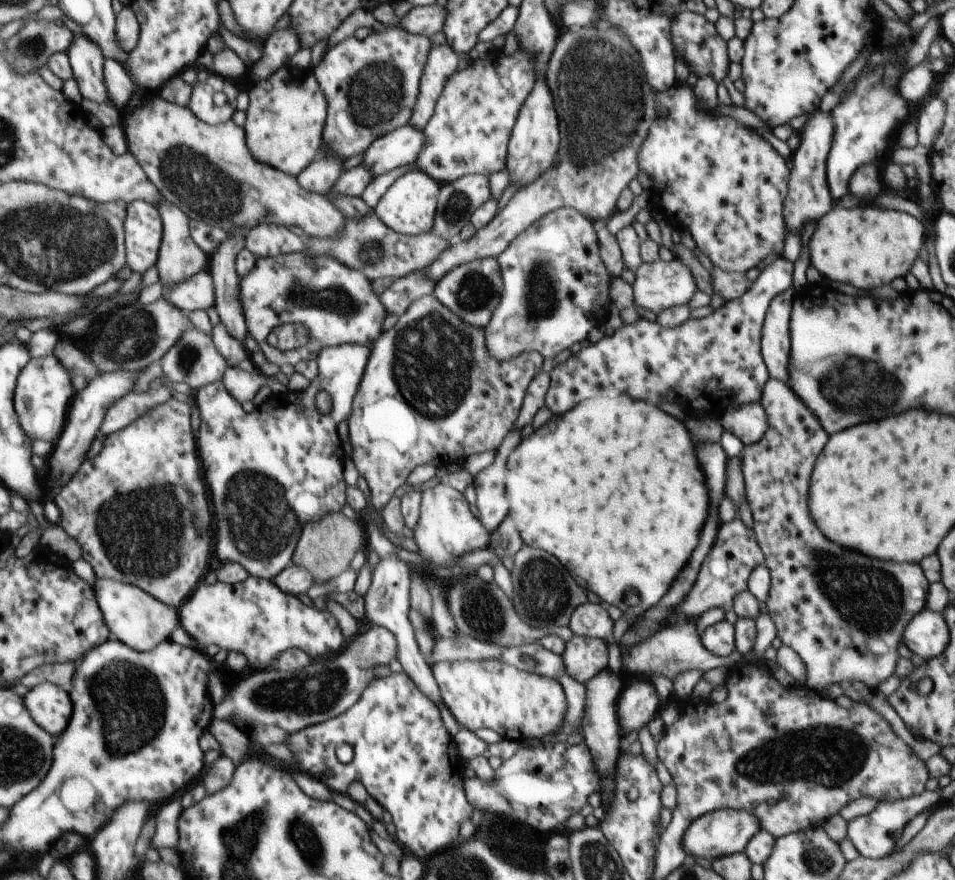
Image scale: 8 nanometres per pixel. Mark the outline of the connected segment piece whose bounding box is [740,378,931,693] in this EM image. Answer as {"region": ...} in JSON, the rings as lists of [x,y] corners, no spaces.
{"region":[[[770,378],[766,382],[761,405],[769,421],[768,430],[766,430],[766,434],[764,434],[762,440],[758,440],[756,444],[744,445],[740,457],[741,462],[746,462],[745,496],[753,514],[754,524],[752,528],[758,546],[760,546],[764,554],[765,564],[771,576],[770,592],[768,593],[766,606],[768,607],[768,614],[770,614],[772,622],[776,625],[776,634],[782,640],[783,645],[790,646],[804,661],[806,667],[805,686],[814,693],[820,692],[829,686],[834,686],[834,683],[839,682],[864,682],[869,688],[879,690],[878,687],[882,686],[882,682],[886,682],[886,678],[895,674],[898,660],[902,658],[902,644],[905,641],[905,629],[908,628],[909,622],[925,609],[931,582],[925,574],[924,568],[919,563],[896,564],[896,562],[884,562],[884,560],[874,560],[874,558],[862,556],[862,554],[858,554],[854,550],[848,550],[844,546],[840,550],[838,544],[830,542],[818,530],[818,526],[814,524],[814,520],[810,516],[810,510],[808,510],[808,490],[810,490],[810,478],[814,470],[814,463],[818,456],[820,456],[824,444],[828,442],[828,432],[821,425],[821,421],[814,414],[814,411],[801,398],[798,398],[797,394],[794,394],[793,389],[787,383],[780,382],[776,378]]]}

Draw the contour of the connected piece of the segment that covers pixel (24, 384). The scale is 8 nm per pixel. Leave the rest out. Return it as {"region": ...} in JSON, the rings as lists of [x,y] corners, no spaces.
{"region":[[[56,356],[33,358],[22,371],[14,394],[14,408],[30,438],[59,442],[66,430],[68,414],[77,398],[77,393],[68,370]]]}

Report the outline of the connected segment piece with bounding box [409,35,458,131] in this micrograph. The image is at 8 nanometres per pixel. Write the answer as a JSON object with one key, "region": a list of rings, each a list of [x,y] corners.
{"region":[[[441,35],[436,39],[421,81],[420,96],[417,97],[416,108],[413,109],[412,120],[409,121],[410,126],[423,131],[436,112],[437,102],[444,92],[445,85],[458,70],[457,51],[443,41]]]}

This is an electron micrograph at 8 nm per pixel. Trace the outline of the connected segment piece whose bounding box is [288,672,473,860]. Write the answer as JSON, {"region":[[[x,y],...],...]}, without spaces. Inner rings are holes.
{"region":[[[405,672],[392,673],[390,676],[386,676],[386,678],[375,678],[370,682],[369,688],[365,690],[361,700],[358,701],[358,704],[354,706],[352,710],[348,710],[346,714],[342,714],[342,716],[338,716],[338,718],[334,718],[334,720],[329,720],[328,722],[320,723],[319,725],[309,726],[300,732],[294,732],[294,734],[291,734],[290,742],[288,742],[288,748],[292,749],[292,752],[296,754],[296,760],[298,760],[298,766],[294,764],[292,766],[293,770],[298,770],[310,774],[310,776],[314,775],[315,777],[321,778],[334,790],[334,792],[348,795],[350,784],[353,782],[362,783],[364,788],[366,788],[366,792],[368,792],[384,810],[390,812],[392,822],[396,826],[396,834],[398,835],[400,844],[406,846],[410,852],[413,852],[421,859],[428,859],[429,857],[432,857],[433,854],[447,849],[448,847],[452,847],[450,844],[454,844],[454,842],[458,843],[460,841],[460,824],[462,824],[464,820],[470,820],[472,818],[473,805],[469,802],[468,796],[464,796],[465,788],[462,788],[462,782],[464,782],[464,768],[460,768],[460,766],[464,764],[464,761],[460,760],[460,756],[458,756],[458,750],[456,750],[453,736],[450,736],[450,733],[446,731],[440,716],[440,711],[436,704],[434,704],[433,699],[427,696]],[[342,744],[350,744],[355,751],[354,759],[348,764],[340,762],[336,755],[336,749],[342,746]],[[330,770],[334,772],[333,777],[326,776]]]}

